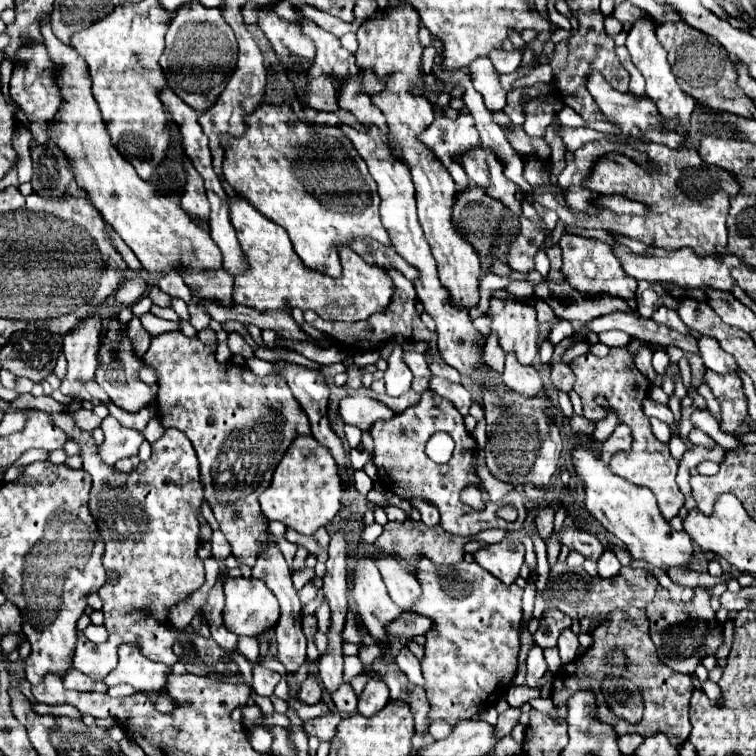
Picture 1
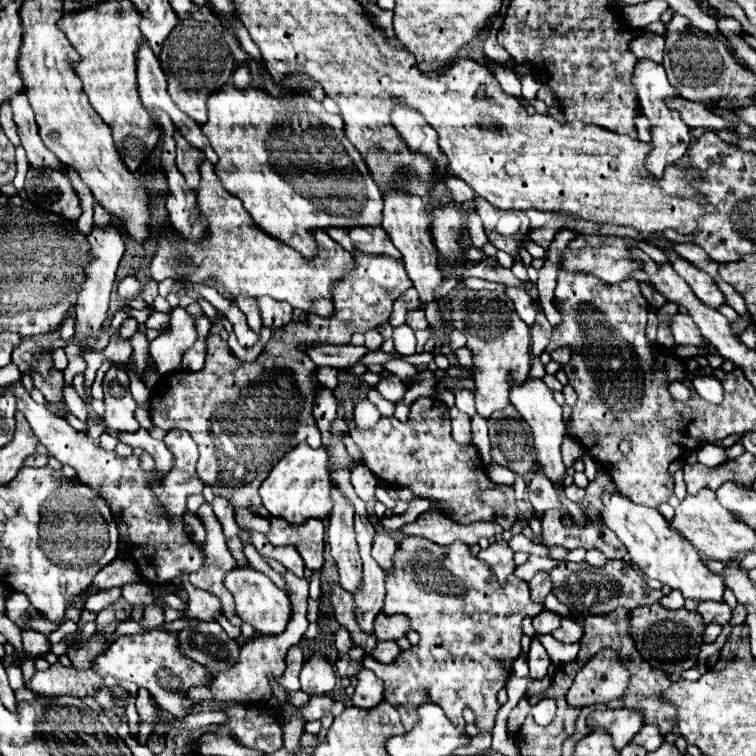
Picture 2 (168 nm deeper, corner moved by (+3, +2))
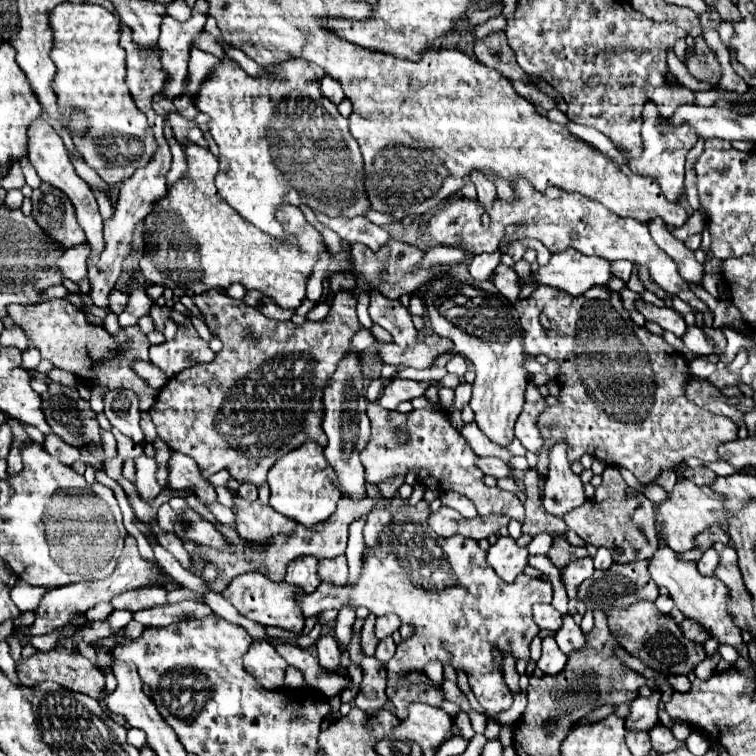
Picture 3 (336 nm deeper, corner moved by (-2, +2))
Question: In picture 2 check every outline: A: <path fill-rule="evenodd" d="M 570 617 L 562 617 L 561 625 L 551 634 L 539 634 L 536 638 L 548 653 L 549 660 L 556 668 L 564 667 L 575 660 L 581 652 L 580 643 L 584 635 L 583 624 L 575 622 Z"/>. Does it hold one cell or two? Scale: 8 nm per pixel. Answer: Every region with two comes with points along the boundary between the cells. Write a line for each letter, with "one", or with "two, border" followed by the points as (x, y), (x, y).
A: two, border (551, 633), (562, 643), (576, 641), (579, 643)

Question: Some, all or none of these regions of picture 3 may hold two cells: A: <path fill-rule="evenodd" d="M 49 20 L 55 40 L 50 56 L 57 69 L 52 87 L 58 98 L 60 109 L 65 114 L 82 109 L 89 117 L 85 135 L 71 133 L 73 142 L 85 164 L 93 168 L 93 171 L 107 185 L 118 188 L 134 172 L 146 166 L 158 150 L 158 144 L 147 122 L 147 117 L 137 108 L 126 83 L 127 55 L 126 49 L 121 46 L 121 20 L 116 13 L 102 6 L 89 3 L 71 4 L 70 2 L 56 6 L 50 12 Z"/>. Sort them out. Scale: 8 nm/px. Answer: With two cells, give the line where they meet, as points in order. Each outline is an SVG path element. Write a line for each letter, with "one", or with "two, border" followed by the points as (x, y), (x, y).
A: one

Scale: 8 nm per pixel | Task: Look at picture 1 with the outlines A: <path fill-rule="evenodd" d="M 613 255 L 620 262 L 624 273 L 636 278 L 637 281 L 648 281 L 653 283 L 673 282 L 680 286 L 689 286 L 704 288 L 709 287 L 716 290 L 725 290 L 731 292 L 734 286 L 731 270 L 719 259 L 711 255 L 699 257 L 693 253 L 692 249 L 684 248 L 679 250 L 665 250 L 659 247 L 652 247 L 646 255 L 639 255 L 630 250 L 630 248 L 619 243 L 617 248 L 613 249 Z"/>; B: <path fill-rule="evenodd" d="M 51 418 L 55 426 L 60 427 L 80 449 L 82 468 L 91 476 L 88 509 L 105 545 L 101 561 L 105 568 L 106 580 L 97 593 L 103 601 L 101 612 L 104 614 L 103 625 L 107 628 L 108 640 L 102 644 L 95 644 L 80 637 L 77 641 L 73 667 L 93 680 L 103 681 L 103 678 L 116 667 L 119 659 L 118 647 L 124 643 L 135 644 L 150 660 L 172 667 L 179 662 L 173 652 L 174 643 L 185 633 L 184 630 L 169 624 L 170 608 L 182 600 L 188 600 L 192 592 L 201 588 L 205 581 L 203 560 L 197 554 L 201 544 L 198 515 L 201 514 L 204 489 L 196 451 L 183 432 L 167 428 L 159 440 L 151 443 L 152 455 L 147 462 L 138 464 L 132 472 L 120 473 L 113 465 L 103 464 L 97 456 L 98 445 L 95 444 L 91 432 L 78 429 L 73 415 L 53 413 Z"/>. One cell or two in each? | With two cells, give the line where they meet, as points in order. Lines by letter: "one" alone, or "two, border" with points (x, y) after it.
A: one
B: one

